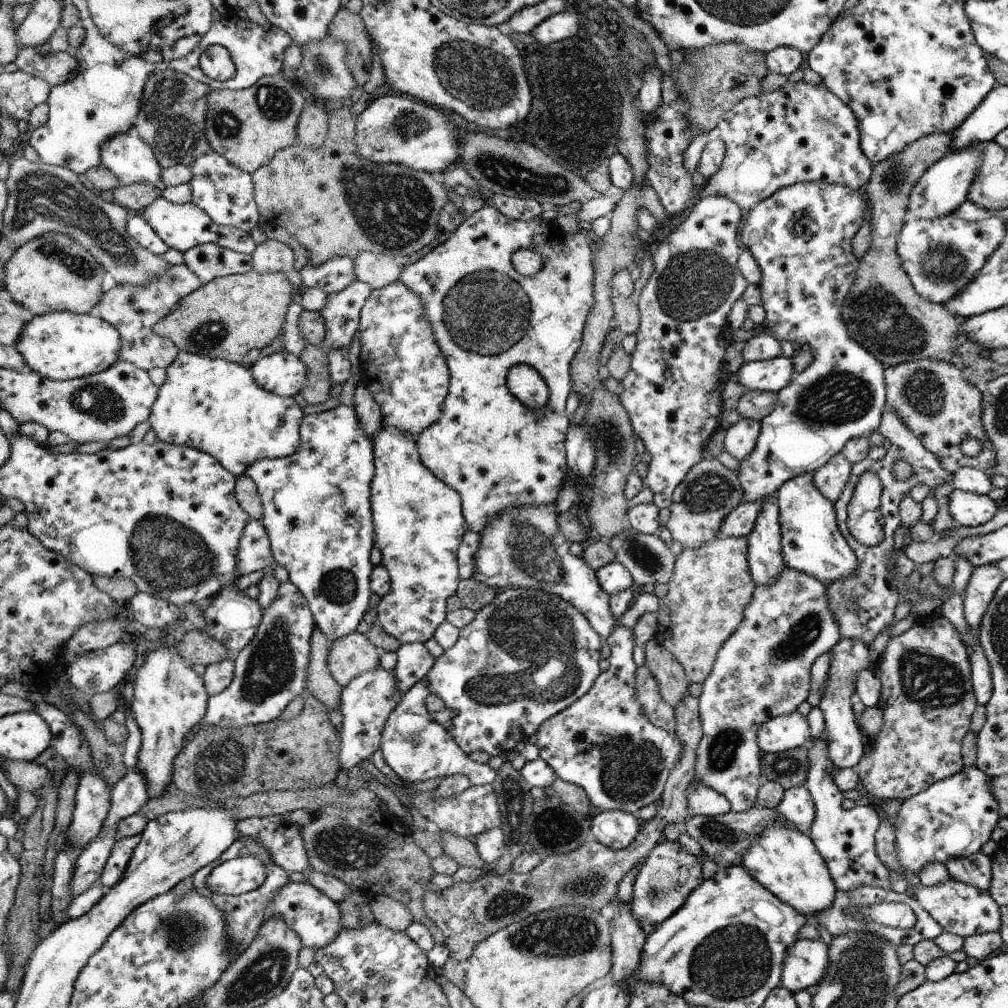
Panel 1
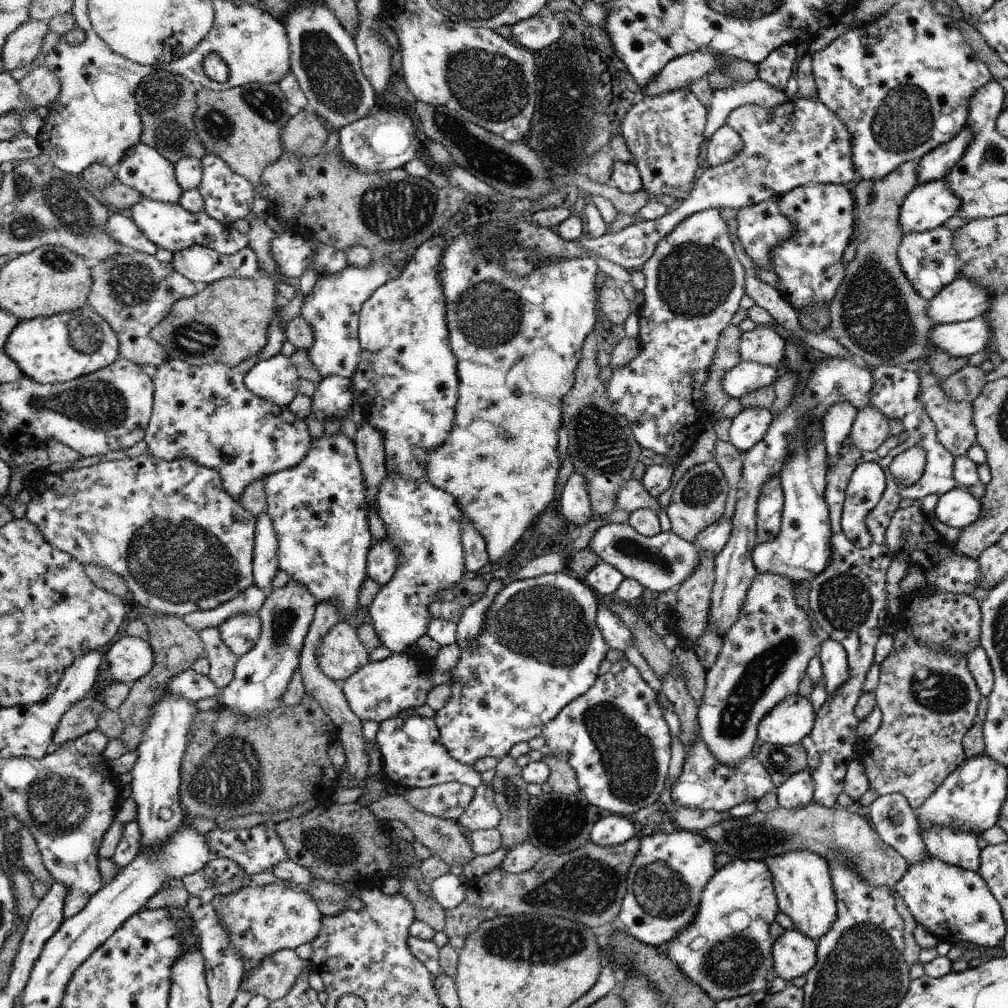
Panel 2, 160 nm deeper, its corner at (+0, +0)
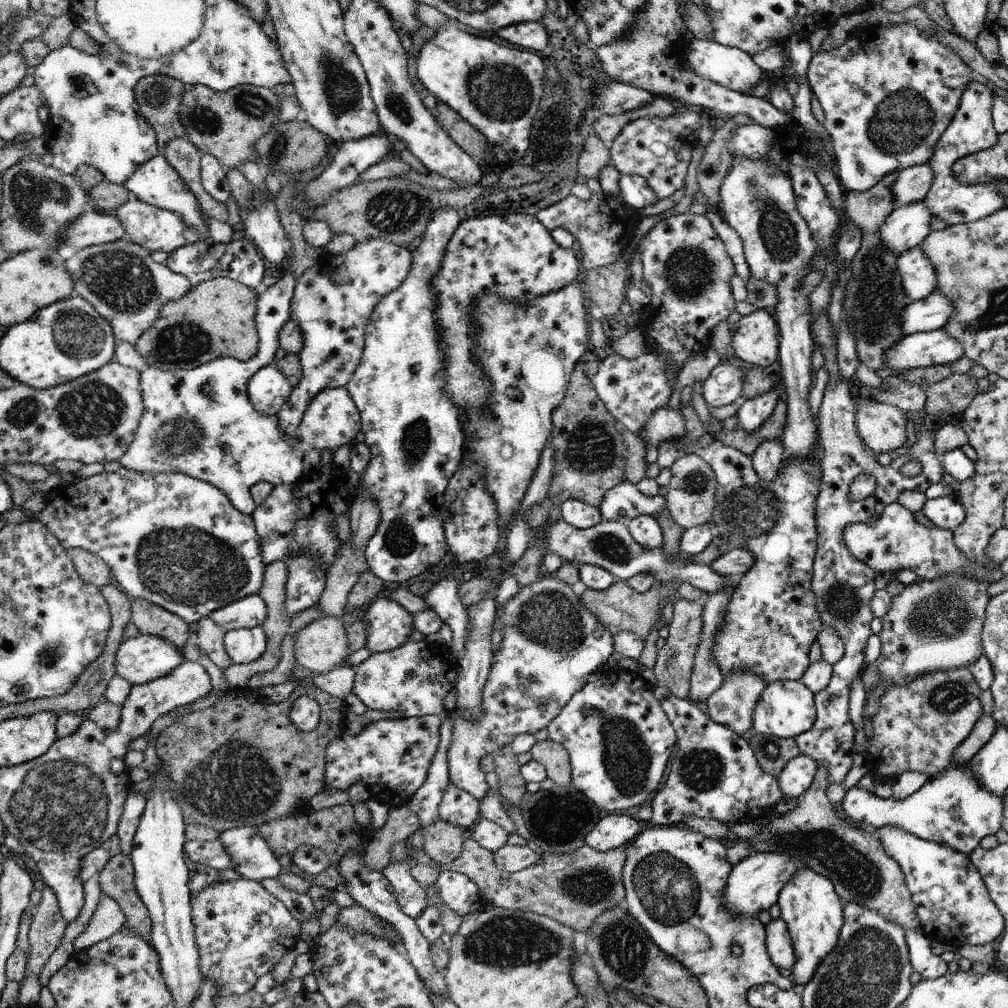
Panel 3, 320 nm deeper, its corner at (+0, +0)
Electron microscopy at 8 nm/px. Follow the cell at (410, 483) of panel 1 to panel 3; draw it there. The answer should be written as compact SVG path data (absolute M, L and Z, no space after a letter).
M382 593L369 604L363 620L367 628L365 648L371 653L394 650L408 642L408 636L415 631L414 616L403 605L398 605L396 601L389 599Z

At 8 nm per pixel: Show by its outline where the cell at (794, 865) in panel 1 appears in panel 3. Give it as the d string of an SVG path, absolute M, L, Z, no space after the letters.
M808 867L801 869L795 878L783 888L778 906L781 917L787 921L792 944L795 947L795 963L790 970L794 986L806 986L816 976L817 969L835 950L841 935L844 920L844 902L840 900L832 881Z

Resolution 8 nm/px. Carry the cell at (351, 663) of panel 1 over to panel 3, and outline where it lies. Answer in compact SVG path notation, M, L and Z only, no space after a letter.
M322 615L294 634L294 658L296 664L308 669L314 675L321 675L344 666L343 660L350 654L347 629L340 617Z

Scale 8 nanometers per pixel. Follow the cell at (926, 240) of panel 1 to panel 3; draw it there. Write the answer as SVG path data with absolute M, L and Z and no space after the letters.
M921 244L897 258L901 287L909 302L930 296L936 289L936 271L921 249Z

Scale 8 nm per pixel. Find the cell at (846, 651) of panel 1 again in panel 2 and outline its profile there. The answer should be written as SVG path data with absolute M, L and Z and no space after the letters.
M823 640L818 650L818 657L823 668L825 689L831 695L849 677L847 652L837 640Z

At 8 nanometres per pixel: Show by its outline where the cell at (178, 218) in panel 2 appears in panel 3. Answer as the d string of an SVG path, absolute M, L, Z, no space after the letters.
M133 197L126 201L122 206L119 206L114 211L114 215L123 224L126 238L139 244L149 253L159 250L166 252L166 254L170 254L185 244L196 243L202 240L210 242L209 234L199 235L193 229L190 229L183 222L183 217L179 214L149 205L148 203Z

